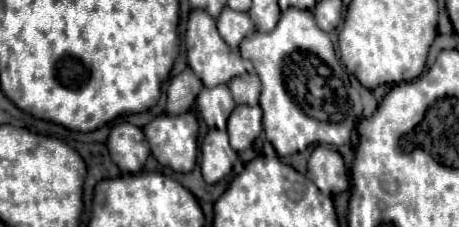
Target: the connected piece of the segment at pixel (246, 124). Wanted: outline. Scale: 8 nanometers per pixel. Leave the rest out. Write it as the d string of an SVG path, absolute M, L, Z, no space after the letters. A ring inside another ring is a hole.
M237 105L227 123L229 141L235 151L245 151L261 133L261 107Z

